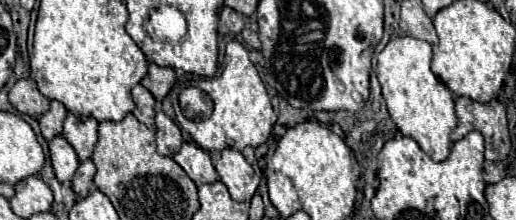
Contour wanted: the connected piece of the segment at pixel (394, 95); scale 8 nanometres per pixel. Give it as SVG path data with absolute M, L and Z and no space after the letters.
M410 36L394 38L378 54L376 76L382 86L382 96L386 100L388 112L404 136L414 138L420 148L436 162L448 158L452 140L450 134L456 128L454 96L442 80L438 80L430 70L432 46L424 40Z

